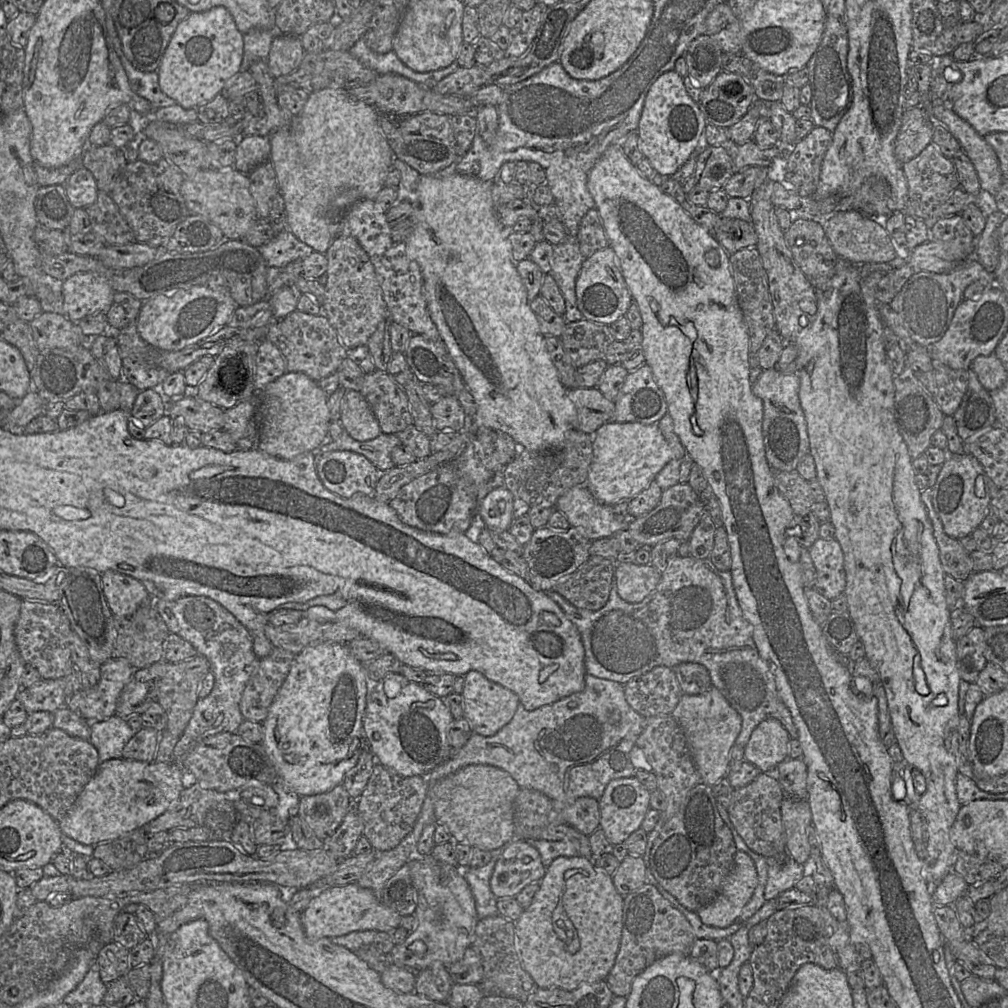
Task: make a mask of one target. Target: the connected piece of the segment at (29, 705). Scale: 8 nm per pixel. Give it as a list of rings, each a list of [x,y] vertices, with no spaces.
[[[65,678],[43,679],[28,688],[21,688],[17,693],[18,699],[26,712],[32,714],[37,711],[53,713],[57,709],[65,707],[64,688]]]

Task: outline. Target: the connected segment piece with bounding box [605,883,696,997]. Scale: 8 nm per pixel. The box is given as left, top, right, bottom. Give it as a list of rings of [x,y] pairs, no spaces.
[[[645,883],[624,897],[622,935],[614,966],[606,982],[614,996],[625,996],[631,992],[634,978],[656,960],[678,953],[690,956],[696,940],[692,926],[686,917],[651,884]]]

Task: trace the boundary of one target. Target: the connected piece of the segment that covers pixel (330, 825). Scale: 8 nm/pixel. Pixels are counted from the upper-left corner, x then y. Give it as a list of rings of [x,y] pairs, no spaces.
[[[339,784],[322,794],[300,797],[298,816],[324,840],[335,833],[352,807],[353,800],[343,784]]]

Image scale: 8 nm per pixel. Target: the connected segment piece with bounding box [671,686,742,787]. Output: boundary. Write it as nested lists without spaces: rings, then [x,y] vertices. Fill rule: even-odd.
[[[711,686],[698,695],[683,694],[671,716],[684,732],[689,751],[703,783],[714,786],[730,769],[730,750],[741,731],[741,716],[721,692]]]

